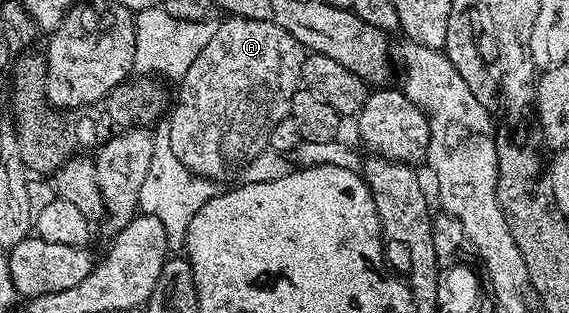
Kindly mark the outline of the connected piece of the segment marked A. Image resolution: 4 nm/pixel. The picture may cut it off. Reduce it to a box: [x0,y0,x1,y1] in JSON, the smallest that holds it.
[166,16,306,184]

